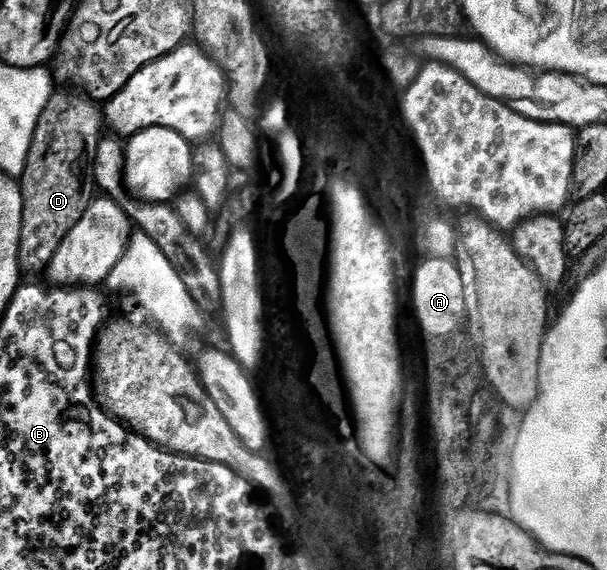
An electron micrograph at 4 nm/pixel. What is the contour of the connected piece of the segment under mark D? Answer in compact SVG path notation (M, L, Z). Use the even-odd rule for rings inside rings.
M52 93L45 112L41 112L41 120L37 120L37 128L33 132L33 144L29 144L29 160L25 160L25 172L21 179L23 188L23 215L21 216L21 244L19 245L20 275L39 274L50 267L53 256L57 256L57 248L61 248L61 240L73 232L77 220L85 216L85 212L93 201L93 155L101 141L101 110L94 101L83 96L70 98L67 94Z

